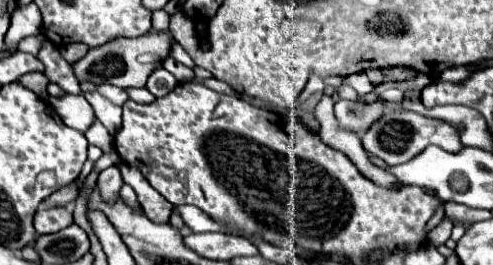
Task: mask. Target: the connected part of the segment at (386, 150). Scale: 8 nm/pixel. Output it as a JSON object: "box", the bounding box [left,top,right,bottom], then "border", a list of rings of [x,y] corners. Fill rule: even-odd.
{"box":[363,111,463,165],"border":[[[387,111],[381,119],[377,119],[371,129],[363,135],[363,147],[371,155],[381,157],[387,165],[401,165],[419,155],[427,145],[437,145],[449,153],[459,153],[463,149],[461,143],[461,127],[451,125],[439,119],[429,119],[413,111]]]}

